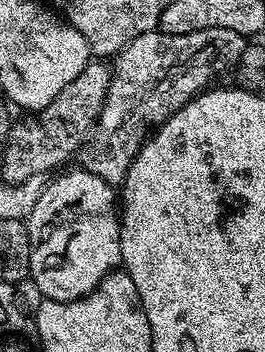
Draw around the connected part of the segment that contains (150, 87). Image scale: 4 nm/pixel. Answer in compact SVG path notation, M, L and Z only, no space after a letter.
M197 29L188 35L155 31L132 39L113 58L108 95L92 140L81 150L81 168L95 173L109 185L121 186L132 159L147 140L146 128L165 121L178 106L203 92L211 84L210 76L218 65L226 71L233 70L247 44L241 33L227 29Z

